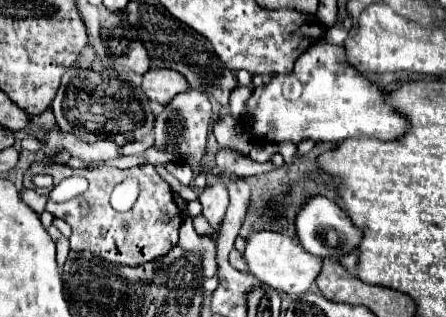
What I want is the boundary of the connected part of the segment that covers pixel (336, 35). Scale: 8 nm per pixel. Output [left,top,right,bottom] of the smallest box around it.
[325,25,348,46]

